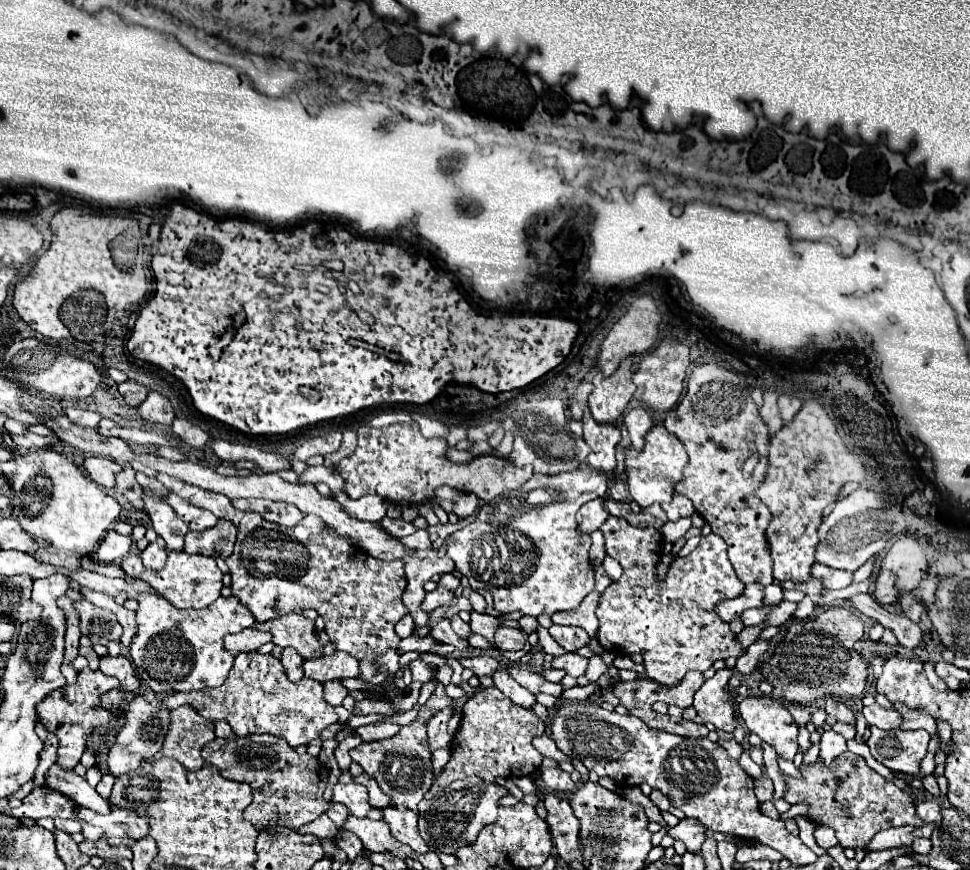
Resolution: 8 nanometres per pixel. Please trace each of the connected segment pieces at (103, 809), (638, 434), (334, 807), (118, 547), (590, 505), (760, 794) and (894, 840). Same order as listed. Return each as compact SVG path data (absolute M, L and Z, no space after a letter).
M51 766L47 772L47 788L53 788L65 796L75 798L79 806L95 810L99 814L107 814L111 810L109 800L101 798L95 788L87 784L85 778L77 776L73 770L59 770L59 766Z
M633 408L625 414L623 418L625 422L625 428L629 432L629 438L631 438L631 448L633 450L641 450L643 448L643 440L645 440L645 434L651 430L653 426L653 420L651 420L651 414L645 410L645 408Z
M331 802L331 806L327 808L327 812L325 812L337 826L341 826L343 822L345 822L345 818L347 818L347 814L349 814L349 810L343 806L343 804L339 804L339 802Z
M111 530L97 548L97 558L101 562L115 562L119 558L125 558L131 552L131 548L133 540L129 536L121 536L115 530Z
M603 498L599 500L591 500L587 504L581 506L581 510L577 512L577 522L579 522L579 532L581 534L591 534L595 530L599 530L599 526L607 520L607 510L603 510Z
M763 772L761 778L755 780L755 796L757 796L761 802L773 798L773 782L771 782L771 778L769 778L765 772Z
M923 824L919 828L915 828L915 826L887 828L887 830L881 830L879 834L875 834L871 838L871 842L865 846L865 850L871 852L871 850L885 850L885 848L901 848L901 846L909 848L913 838L917 838L917 836L929 838L933 828L935 828L935 824Z

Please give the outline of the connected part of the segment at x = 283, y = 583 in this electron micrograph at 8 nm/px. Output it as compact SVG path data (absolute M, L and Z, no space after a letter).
M159 474L157 480L161 480L171 492L183 496L191 504L205 508L215 516L229 520L237 526L235 550L225 560L231 570L231 592L245 608L253 612L257 622L283 616L287 612L293 612L295 608L301 608L301 610L313 608L325 620L325 632L329 636L329 642L335 644L337 650L349 652L359 662L365 656L373 656L375 666L385 668L389 674L395 674L399 670L399 654L395 650L395 646L399 644L399 636L395 634L393 628L395 628L395 622L399 622L399 618L407 614L407 606L401 602L401 594L407 586L403 562L385 562L385 560L371 558L365 550L359 550L357 546L347 544L335 534L327 534L323 530L323 520L319 516L305 516L297 526L285 528L265 520L257 512L237 510L229 498L223 498L223 494L211 494L209 490L185 484L183 480L165 476L165 474Z

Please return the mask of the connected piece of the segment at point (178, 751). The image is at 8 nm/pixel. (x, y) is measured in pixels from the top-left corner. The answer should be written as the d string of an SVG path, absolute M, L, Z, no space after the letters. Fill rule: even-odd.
M179 706L171 710L171 724L163 740L161 756L179 760L189 770L203 768L201 748L215 740L213 722L199 716L191 706Z

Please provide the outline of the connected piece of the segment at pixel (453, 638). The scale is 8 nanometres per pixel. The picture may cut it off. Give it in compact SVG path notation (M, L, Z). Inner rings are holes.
M445 618L445 620L441 620L437 626L431 626L431 634L433 634L433 638L435 638L437 642L453 644L455 648L459 648L459 650L463 650L463 652L467 652L467 650L471 648L467 640L459 638L459 636L453 632L453 628L451 628L451 622L449 622L447 618Z

